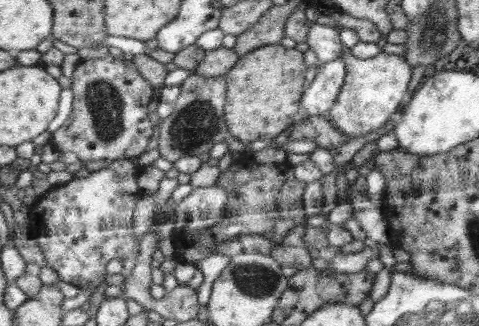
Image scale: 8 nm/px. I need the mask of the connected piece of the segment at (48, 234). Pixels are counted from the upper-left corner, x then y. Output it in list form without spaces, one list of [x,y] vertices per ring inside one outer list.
[[[120,159],[110,163],[106,168],[90,173],[87,177],[74,178],[69,183],[54,187],[37,200],[37,219],[41,221],[41,234],[37,237],[43,249],[48,266],[59,271],[60,280],[71,283],[81,290],[96,290],[103,286],[108,277],[107,265],[113,259],[122,257],[137,258],[142,249],[142,241],[135,234],[135,211],[139,201],[147,195],[141,187],[140,177],[144,173],[137,159]]]

